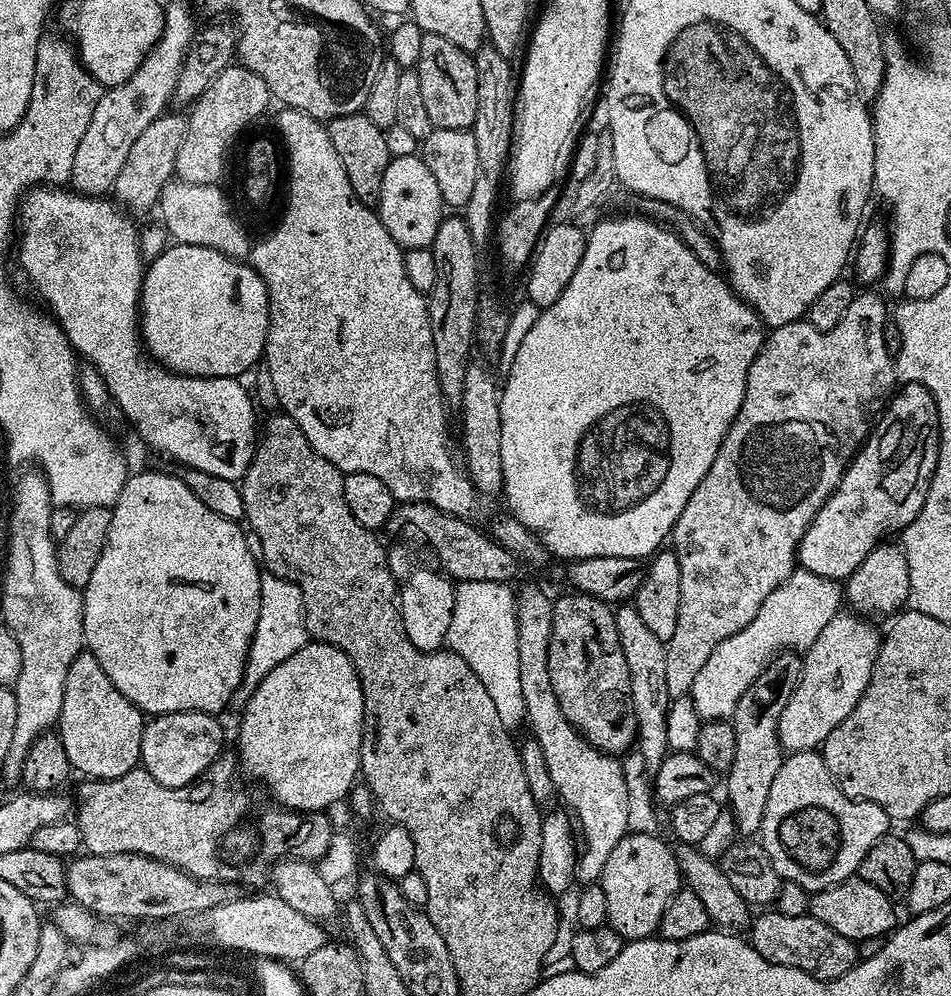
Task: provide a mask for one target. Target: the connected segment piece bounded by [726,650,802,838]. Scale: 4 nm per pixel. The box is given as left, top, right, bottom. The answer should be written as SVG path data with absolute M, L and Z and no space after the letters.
M785 650L775 656L764 668L764 673L738 698L738 706L730 717L734 730L734 762L726 774L728 780L728 804L732 814L732 820L736 823L736 831L741 837L752 838L757 835L762 826L762 818L766 814L766 802L770 798L770 785L778 775L778 766L782 766L786 755L780 747L778 738L778 718L782 718L782 710L786 710L786 702L790 702L792 691L796 689L796 683L800 677L801 657L795 651Z

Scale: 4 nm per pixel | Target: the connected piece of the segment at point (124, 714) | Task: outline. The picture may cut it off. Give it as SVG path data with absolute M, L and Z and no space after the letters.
M81 650L74 662L70 662L70 670L66 670L66 690L62 694L62 710L58 721L58 735L62 746L66 746L66 758L70 758L73 769L77 773L81 772L81 777L93 780L122 778L122 774L140 764L145 723L145 713L131 704L120 693L118 686L110 682L110 678L106 678L106 670L98 666L98 658L94 658L87 650Z

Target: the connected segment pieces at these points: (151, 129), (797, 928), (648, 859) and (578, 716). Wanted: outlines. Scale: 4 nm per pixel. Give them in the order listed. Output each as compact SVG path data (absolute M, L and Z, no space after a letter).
M161 114L157 120L150 122L150 126L146 126L146 130L142 130L142 134L138 134L138 142L130 146L130 155L116 179L115 199L133 213L155 209L165 184L173 179L176 171L178 146L182 146L182 138L186 138L188 122L183 115L168 115Z
M764 910L750 924L750 942L762 958L775 964L802 970L819 980L833 980L846 974L858 962L858 948L850 938L842 938L838 930L830 930L826 922L818 922L811 914L791 916L775 910Z
M629 832L628 835L622 838L622 842L618 842L618 846L614 846L614 851L610 853L610 858L606 858L606 866L602 870L598 883L602 886L602 890L606 894L606 914L608 915L607 927L613 928L618 935L624 939L629 940L647 940L657 935L660 919L662 914L666 914L666 906L670 906L670 902L675 898L676 893L682 887L682 877L680 874L680 864L676 861L676 852L664 840L659 840L659 835L656 834L642 834L641 832Z
M569 591L569 596L555 597L552 606L552 633L550 634L550 686L554 686L554 694L558 698L558 706L562 706L562 714L566 714L568 721L584 735L598 750L609 754L624 754L637 743L636 715L634 702L630 694L630 674L626 670L626 658L622 655L622 646L618 642L618 626L615 611L604 601L587 596L584 592Z

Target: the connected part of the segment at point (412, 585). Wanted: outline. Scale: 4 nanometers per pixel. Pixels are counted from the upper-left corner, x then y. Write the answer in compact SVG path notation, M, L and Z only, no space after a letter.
M394 546L388 548L388 568L396 575L398 581L402 626L410 642L414 642L414 646L423 652L443 649L450 630L456 584L435 567L423 568L422 565L415 564L411 554L404 548L394 548Z

